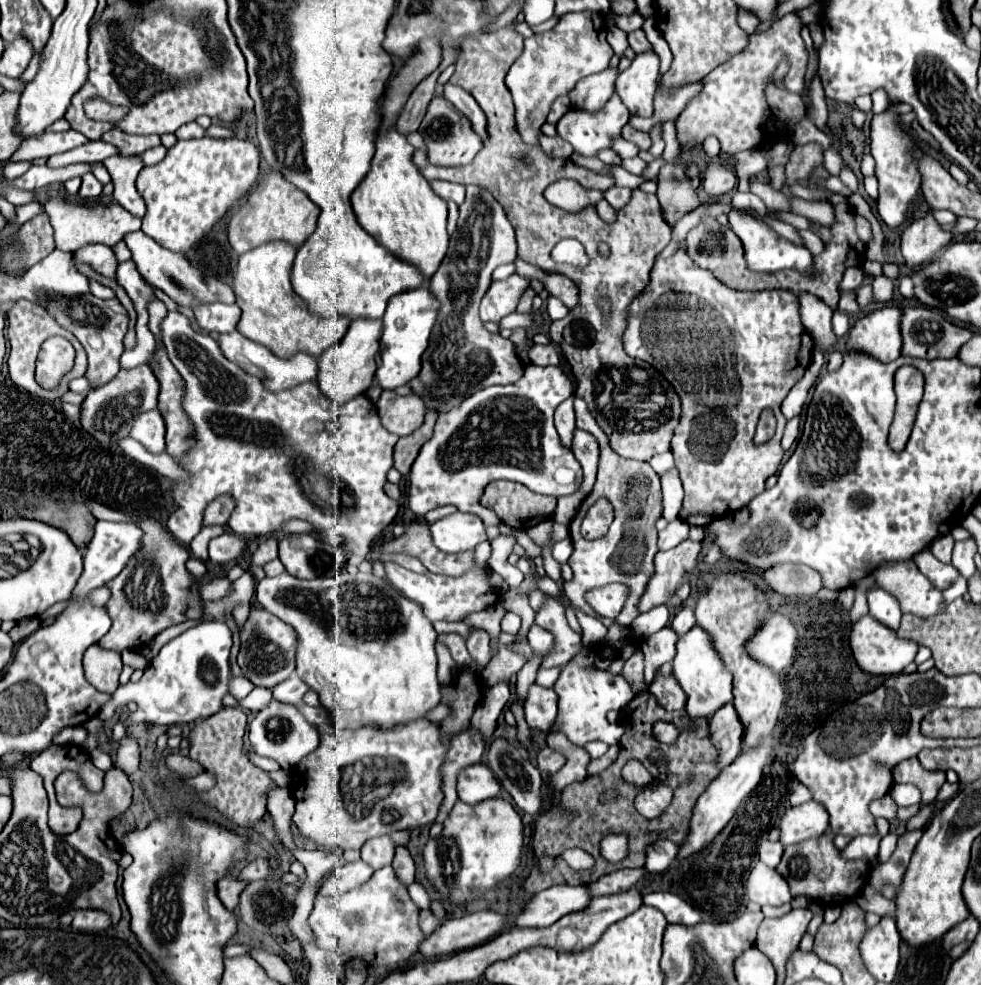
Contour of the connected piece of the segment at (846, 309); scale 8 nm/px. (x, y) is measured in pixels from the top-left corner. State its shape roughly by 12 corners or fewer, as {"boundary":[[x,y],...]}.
{"boundary":[[841,291],[839,311],[859,315],[853,291]]}

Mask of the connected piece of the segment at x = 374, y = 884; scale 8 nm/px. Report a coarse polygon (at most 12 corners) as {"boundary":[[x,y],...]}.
{"boundary":[[391,867],[320,887],[309,925],[337,965],[415,955],[419,909]]}

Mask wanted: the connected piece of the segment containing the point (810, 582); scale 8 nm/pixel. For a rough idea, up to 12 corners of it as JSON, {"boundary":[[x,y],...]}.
{"boundary":[[775,565],[763,573],[781,595],[815,595],[821,575],[807,565]]}

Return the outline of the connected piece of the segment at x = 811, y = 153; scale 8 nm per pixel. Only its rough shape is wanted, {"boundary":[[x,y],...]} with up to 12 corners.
{"boundary":[[817,143],[797,145],[785,165],[785,185],[807,177],[823,159]]}

